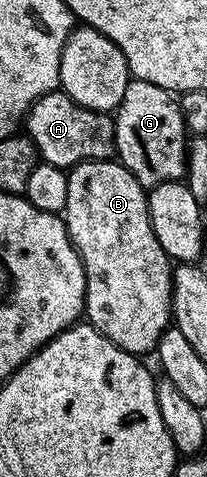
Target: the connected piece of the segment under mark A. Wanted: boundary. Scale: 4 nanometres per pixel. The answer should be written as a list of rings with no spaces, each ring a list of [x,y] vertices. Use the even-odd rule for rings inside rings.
[[[60,89],[40,96],[33,103],[26,113],[24,131],[36,145],[41,162],[63,169],[86,163],[90,159],[113,160],[116,155],[113,118],[107,112],[76,105],[76,101],[72,101],[72,97],[68,97]]]

